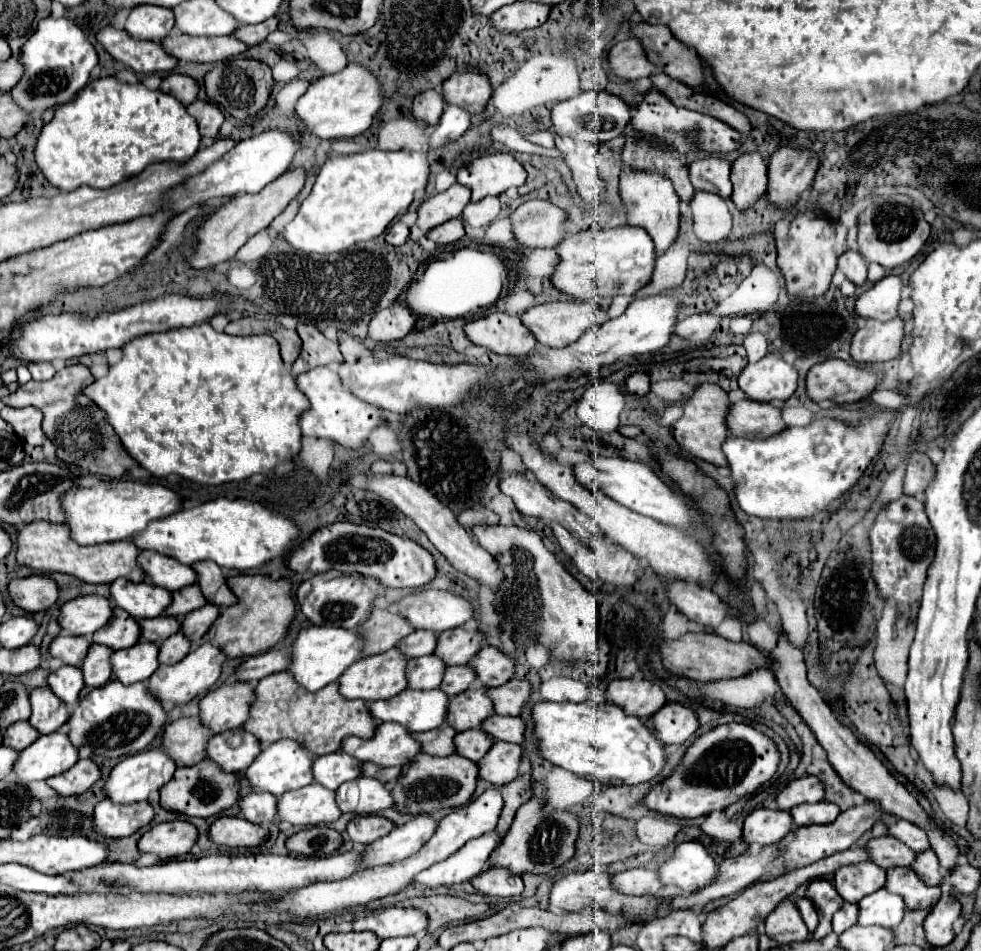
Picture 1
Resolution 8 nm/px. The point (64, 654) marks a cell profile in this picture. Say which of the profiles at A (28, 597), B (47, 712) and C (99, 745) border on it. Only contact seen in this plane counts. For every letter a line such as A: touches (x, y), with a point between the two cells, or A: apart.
A: apart
B: apart
C: apart

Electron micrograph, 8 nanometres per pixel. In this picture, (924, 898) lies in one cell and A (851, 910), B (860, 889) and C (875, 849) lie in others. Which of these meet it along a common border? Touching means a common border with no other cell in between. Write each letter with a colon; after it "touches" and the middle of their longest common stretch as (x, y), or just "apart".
A: apart
B: touches (885, 877)
C: touches (898, 866)

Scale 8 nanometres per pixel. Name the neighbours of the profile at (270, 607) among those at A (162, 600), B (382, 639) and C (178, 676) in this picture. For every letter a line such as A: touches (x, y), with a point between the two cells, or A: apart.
A: apart
B: apart
C: touches (215, 646)

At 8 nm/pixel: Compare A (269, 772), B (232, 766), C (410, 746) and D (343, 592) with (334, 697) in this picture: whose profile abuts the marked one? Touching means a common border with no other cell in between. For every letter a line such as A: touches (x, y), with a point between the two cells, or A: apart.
A: touches (293, 741)
B: touches (251, 735)
C: touches (358, 737)
D: apart

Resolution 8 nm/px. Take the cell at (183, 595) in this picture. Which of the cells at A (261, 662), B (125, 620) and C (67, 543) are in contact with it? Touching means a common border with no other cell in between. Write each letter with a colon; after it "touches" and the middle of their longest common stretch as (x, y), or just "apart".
A: apart
B: apart
C: apart

